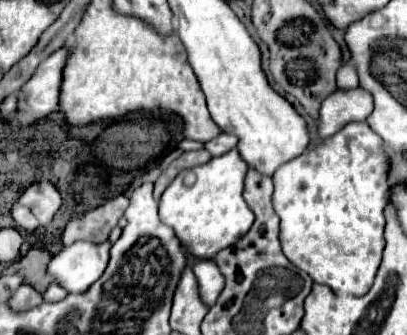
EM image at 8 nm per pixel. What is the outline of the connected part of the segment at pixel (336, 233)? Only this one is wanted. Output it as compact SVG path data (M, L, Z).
M349 122L337 134L273 174L273 208L281 218L281 248L293 266L337 294L369 292L383 252L391 156L367 122Z

